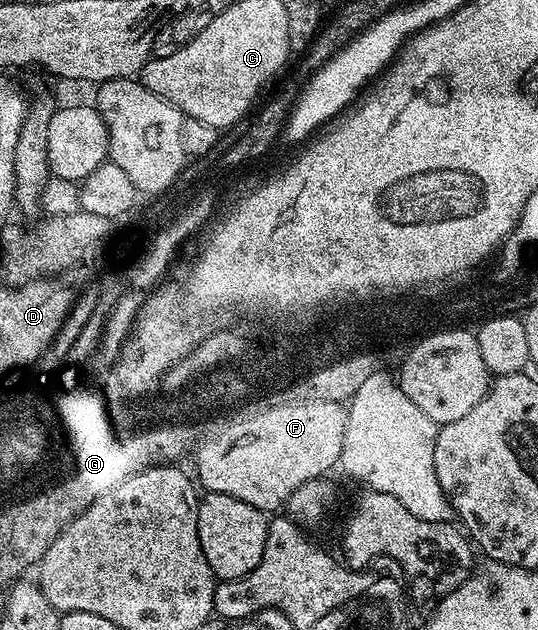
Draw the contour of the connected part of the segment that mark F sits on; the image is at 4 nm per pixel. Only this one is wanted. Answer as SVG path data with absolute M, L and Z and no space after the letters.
M298 400L295 404L272 404L272 408L233 421L212 440L204 439L194 453L198 483L203 483L207 492L241 498L241 502L249 502L264 514L282 509L302 484L326 477L327 471L339 464L347 426L347 409L337 402Z

